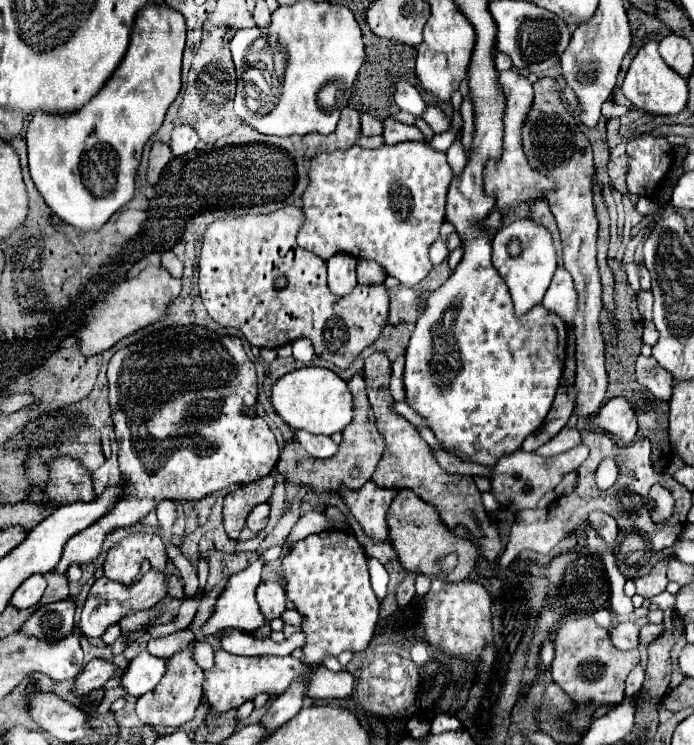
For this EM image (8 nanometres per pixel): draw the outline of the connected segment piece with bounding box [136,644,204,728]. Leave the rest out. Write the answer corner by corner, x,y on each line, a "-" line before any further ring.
190,644
184,652
178,652
172,658
168,658
166,674
160,680
158,688
154,688
138,698
136,714
138,714
140,722
146,726
152,726
152,728
156,728
156,726
182,726
182,724
190,722
194,718
196,708
200,706
200,700
202,700
202,678
204,678
204,672
194,662
192,644

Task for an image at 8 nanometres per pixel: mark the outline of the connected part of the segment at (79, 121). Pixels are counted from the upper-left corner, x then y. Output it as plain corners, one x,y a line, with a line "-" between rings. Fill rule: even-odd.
144,6
134,20
130,46
110,76
102,86
102,92
74,116
46,116
46,112
34,112
26,128
28,140
28,162
30,174
44,196
46,204
58,214
66,224
78,230
98,230
108,218
128,204
134,196
136,168
142,160
142,148
148,138
160,128
168,106
174,102
180,90
180,64
186,42
186,22
184,16
168,6

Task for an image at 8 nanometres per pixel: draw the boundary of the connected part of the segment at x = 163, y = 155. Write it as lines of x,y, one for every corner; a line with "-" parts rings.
154,142
150,156
148,156
148,172
146,178
150,184
156,184
160,178
160,172
164,170
164,166
172,160
172,150
168,144
164,142

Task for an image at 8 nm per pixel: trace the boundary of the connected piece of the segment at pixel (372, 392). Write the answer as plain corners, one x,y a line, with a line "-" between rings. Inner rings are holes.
376,352
370,358
366,358
366,366
364,366
362,376
366,380
366,392
368,392
370,406
374,410
374,420
376,420
378,432
382,434
384,444
386,444
382,460
378,462
378,468
372,474
372,480
382,488
394,488
394,490
410,488
410,490
414,490
416,496
420,496
424,502
428,502
436,508
440,520
450,530
454,530
458,524
464,524
466,528
470,528
472,524
484,526
486,536
490,536
492,540
486,538
486,536
482,538
482,544
486,544
486,550
482,546
482,554
484,554
484,558
494,560
500,554
500,540
498,540
496,530
490,528
490,524
488,524
486,510
484,510
484,504
482,504
482,494
476,488
476,484
472,482
472,478
466,478
466,476
460,478
460,476
446,474
438,466
438,462
432,456
428,444
414,430
414,426
394,412
394,408
392,408
394,400
392,400
390,390
388,390
388,382
390,382
390,360
388,360
388,356
384,352

